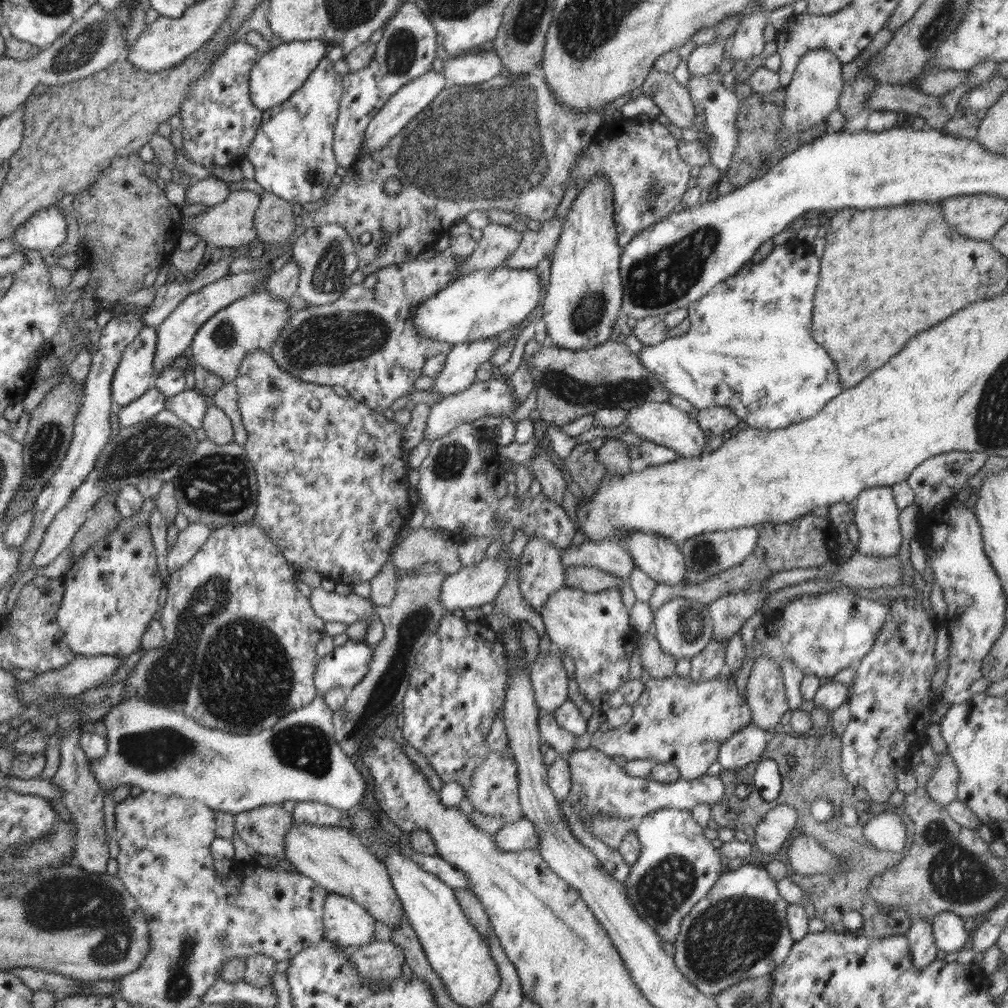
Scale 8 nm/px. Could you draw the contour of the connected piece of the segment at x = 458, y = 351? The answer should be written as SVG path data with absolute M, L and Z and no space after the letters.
M496 337L452 345L445 367L430 391L445 397L466 390L475 381L475 370L481 364L491 362L492 355L498 355L498 348Z

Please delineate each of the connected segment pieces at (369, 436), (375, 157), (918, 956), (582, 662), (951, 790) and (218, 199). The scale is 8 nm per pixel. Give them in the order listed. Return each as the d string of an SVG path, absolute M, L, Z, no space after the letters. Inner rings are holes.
M257 348L247 354L241 362L239 376L233 380L238 393L238 408L242 416L242 425L246 429L247 439L244 443L244 452L256 471L258 498L257 509L252 523L258 525L279 547L286 562L299 566L300 572L305 568L316 570L322 577L331 578L336 584L355 585L368 582L385 565L390 557L390 552L397 536L403 528L409 526L413 515L414 504L411 502L410 484L408 482L408 457L410 450L403 448L404 427L398 422L388 420L383 413L372 410L363 402L358 402L352 397L342 397L334 393L331 386L317 385L291 377L282 370L269 353Z
M502 66L502 72L498 76L482 84L460 86L448 83L447 87L442 89L438 96L420 114L417 114L405 127L402 127L402 131L394 136L384 148L359 157L352 164L352 167L341 172L342 185L336 188L336 192L318 210L314 210L314 212L304 210L300 216L303 219L302 225L307 229L324 224L336 224L342 227L352 237L355 255L359 258L357 270L362 272L363 275L368 275L390 265L417 259L422 252L432 249L434 244L449 232L449 228L454 226L454 222L458 218L465 218L473 211L486 213L491 209L500 209L506 213L526 215L534 221L543 223L556 217L556 211L569 184L570 170L572 170L572 166L575 166L581 150L589 147L592 140L598 136L600 129L603 128L602 121L603 117L600 110L587 110L577 113L570 107L565 107L562 103L559 103L540 72L513 74L508 68ZM391 177L400 182L400 193L395 198L390 198L384 193L384 184Z
M920 919L911 923L905 932L913 965L917 969L928 966L935 958L939 948L936 946L931 925L932 919Z
M620 584L608 590L587 593L564 586L553 592L540 609L554 649L572 660L580 693L597 711L602 711L608 698L630 681L630 660L640 636L632 629L630 612L622 603L618 588Z
M948 750L942 755L938 754L938 767L934 769L926 786L929 795L943 806L950 804L957 798L958 781L958 767L952 755L948 753Z
M216 177L194 180L184 195L185 206L212 207L224 202L229 195L227 184Z

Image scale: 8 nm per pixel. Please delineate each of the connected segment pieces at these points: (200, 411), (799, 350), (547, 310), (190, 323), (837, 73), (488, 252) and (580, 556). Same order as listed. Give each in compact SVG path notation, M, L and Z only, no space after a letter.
M191 385L180 394L167 397L165 408L193 429L197 429L203 427L208 402L209 398Z
M790 244L776 245L763 261L754 262L750 260L746 262L727 281L716 284L702 298L691 302L687 306L688 317L691 323L686 334L676 338L666 337L660 344L645 346L637 354L639 361L672 395L686 398L698 410L704 410L711 406L727 406L736 413L740 421L746 422L748 427L766 431L779 430L787 428L791 424L810 419L819 414L822 407L832 398L836 398L844 389L838 376L837 365L834 364L834 361L829 357L826 350L823 349L823 346L820 346L812 338L812 300L814 300L814 294L819 282L819 273L820 259L814 255L812 248L808 244L800 244L800 246L790 246Z
M596 173L586 181L563 220L559 241L551 255L549 286L541 300L544 313L542 320L550 344L568 350L586 350L604 344L614 330L623 301L622 278L620 277L621 248L614 219L614 196L612 185L602 173Z
M266 265L260 270L254 272L240 272L240 274L228 273L222 276L217 282L206 284L204 288L197 292L190 293L176 308L164 319L162 324L157 326L156 350L153 358L153 369L155 376L168 367L173 367L174 360L178 356L189 354L194 335L198 329L212 315L222 310L225 306L232 304L236 299L249 295L252 291L252 285L267 281L271 270Z
M818 49L806 52L798 61L792 80L785 89L785 107L781 112L783 118L782 138L788 139L794 134L810 130L814 124L827 118L839 106L842 92L842 65L833 52L828 49Z
M488 224L481 231L482 236L474 252L459 266L459 277L476 270L492 271L504 267L523 237L522 232L498 224Z
M608 537L602 541L585 539L580 546L570 545L560 551L561 563L565 569L569 566L592 566L627 580L636 567L624 543Z

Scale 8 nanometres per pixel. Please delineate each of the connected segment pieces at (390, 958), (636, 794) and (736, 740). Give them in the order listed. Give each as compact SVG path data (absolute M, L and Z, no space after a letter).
M372 941L347 957L371 990L378 985L387 988L396 977L402 977L401 970L406 968L403 950L392 941Z
M585 744L570 755L568 753L568 766L571 771L571 791L568 795L568 801L574 805L579 802L584 808L591 810L594 814L607 814L607 816L617 816L618 818L643 817L655 810L660 809L678 809L692 810L693 806L705 804L714 806L719 803L724 796L724 783L718 775L702 775L694 780L679 778L674 782L662 783L642 777L633 777L626 771L619 768L614 760L604 753Z
M746 725L733 734L718 751L718 763L722 769L740 769L761 760L766 749L769 732L756 725Z

